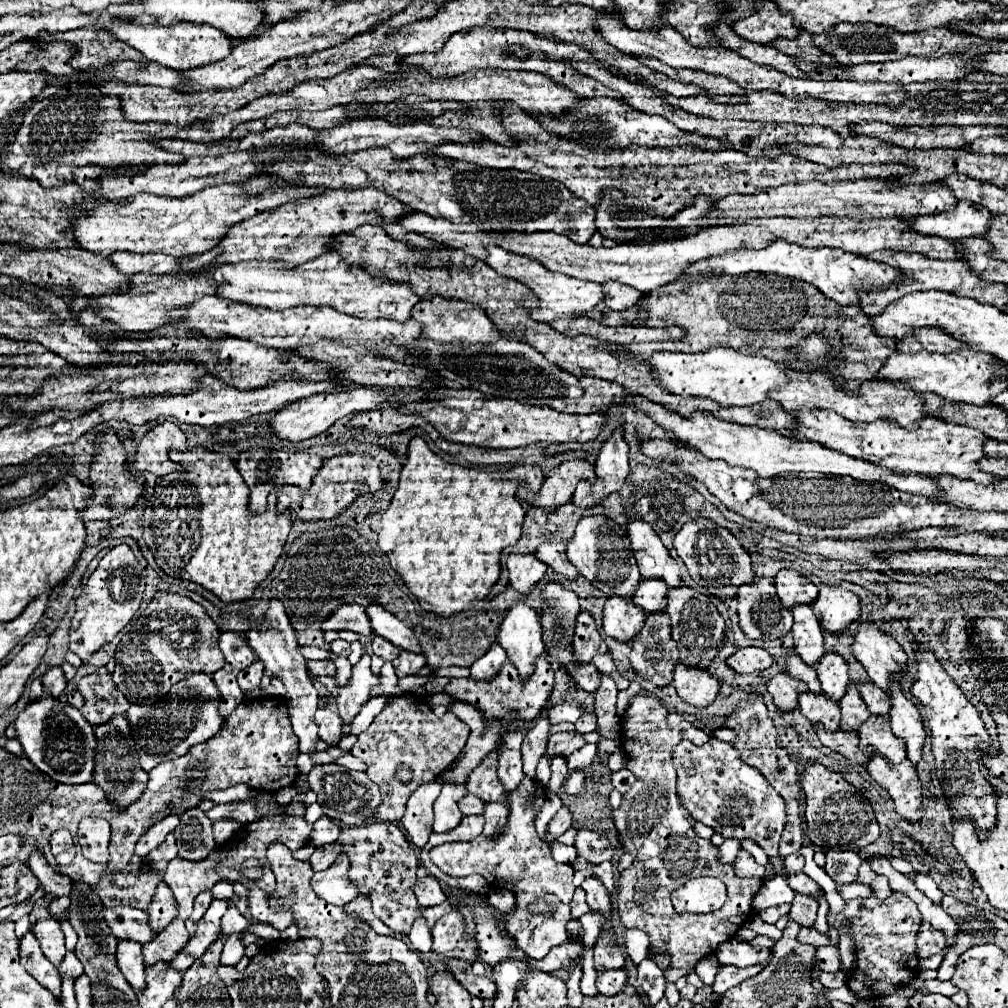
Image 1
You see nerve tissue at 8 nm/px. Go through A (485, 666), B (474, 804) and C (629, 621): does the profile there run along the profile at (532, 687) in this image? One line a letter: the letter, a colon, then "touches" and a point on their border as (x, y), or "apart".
A: touches (492, 678)
B: apart
C: apart

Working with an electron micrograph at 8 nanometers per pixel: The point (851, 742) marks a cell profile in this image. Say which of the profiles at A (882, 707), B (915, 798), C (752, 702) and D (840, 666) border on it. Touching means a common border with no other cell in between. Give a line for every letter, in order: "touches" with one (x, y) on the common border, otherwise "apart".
A: apart
B: touches (869, 760)
C: apart
D: apart

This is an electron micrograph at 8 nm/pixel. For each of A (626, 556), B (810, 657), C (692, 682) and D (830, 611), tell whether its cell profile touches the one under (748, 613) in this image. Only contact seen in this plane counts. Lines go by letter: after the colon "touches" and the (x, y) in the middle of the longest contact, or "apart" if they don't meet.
A: apart
B: touches (792, 619)
C: apart
D: apart

